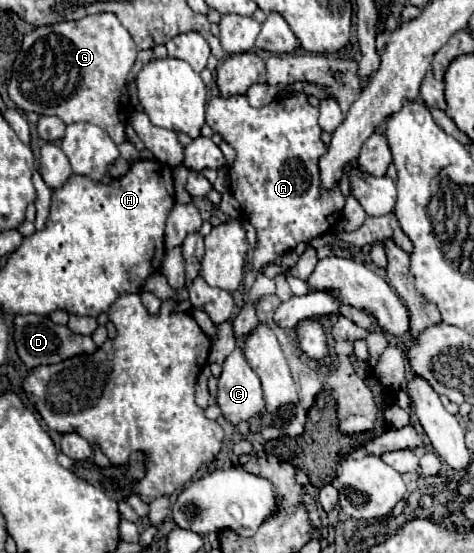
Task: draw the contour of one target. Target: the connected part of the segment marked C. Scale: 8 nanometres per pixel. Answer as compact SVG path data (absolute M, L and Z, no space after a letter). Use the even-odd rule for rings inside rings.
M236 346L222 362L216 402L222 410L224 420L230 424L248 420L264 410L264 392L260 378L246 362L240 346Z

